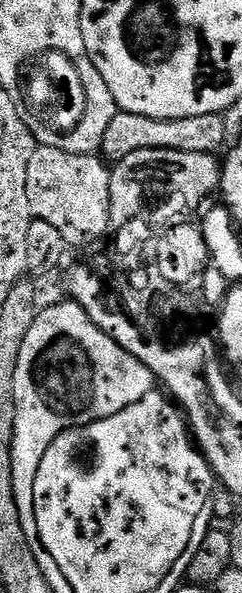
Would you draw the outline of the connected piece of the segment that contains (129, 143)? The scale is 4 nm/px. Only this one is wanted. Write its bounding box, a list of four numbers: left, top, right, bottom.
[101,111,226,163]

